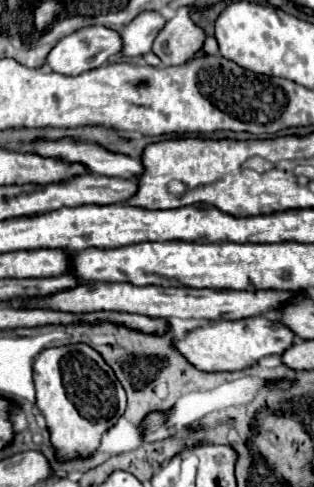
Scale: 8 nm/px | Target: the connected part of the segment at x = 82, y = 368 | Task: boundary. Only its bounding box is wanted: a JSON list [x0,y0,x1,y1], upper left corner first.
[33,343,125,461]

